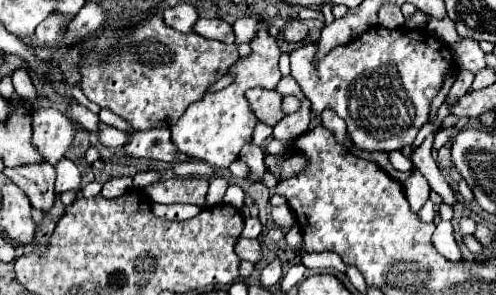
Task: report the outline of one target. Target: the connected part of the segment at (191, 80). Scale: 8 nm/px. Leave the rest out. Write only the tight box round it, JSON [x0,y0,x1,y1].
[81,16,239,130]

